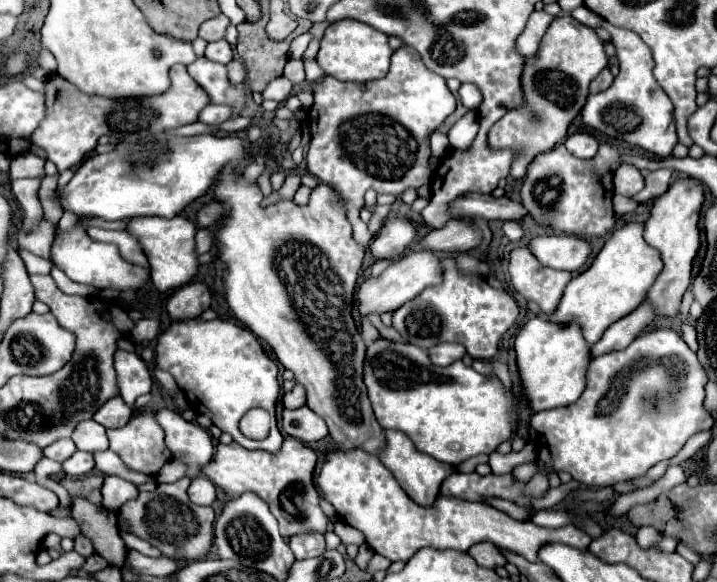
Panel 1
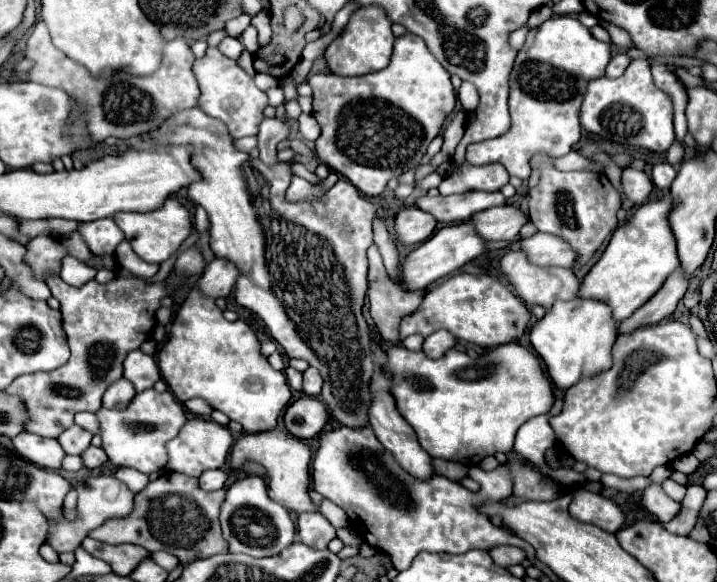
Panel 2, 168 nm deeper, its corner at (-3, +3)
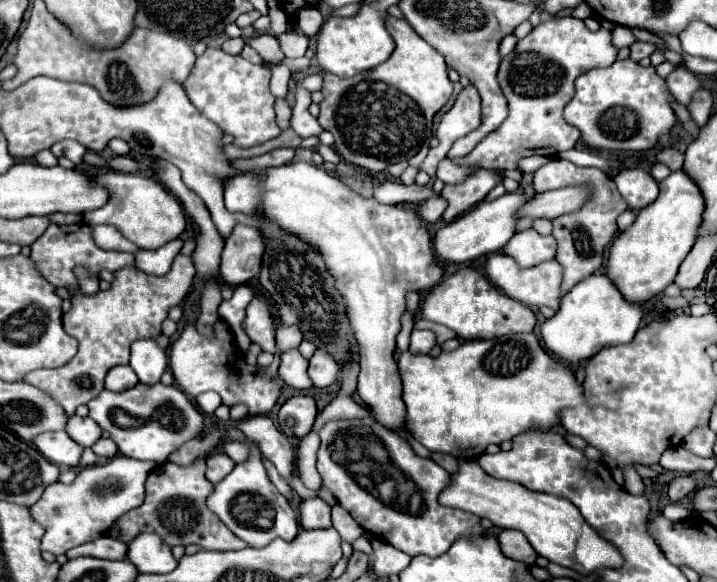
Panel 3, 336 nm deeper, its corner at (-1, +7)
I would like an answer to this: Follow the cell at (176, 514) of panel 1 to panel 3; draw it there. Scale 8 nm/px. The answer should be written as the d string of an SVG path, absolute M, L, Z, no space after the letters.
M195 459L191 465L175 465L171 461L155 467L145 483L147 495L141 507L127 511L117 521L121 529L121 537L135 537L139 533L157 533L165 543L173 545L201 545L209 551L229 551L229 549L245 549L247 543L239 541L215 513L211 513L205 505L205 499L213 491L213 483L205 477L205 459Z

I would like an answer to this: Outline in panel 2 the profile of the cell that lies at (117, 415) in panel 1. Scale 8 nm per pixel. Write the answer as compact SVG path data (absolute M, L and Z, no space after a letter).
M119 379L117 383L113 383L105 395L103 395L103 407L105 409L125 409L131 399L135 397L135 389L127 379Z

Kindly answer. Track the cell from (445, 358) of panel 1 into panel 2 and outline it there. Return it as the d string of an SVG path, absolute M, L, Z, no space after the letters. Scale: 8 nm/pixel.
M437 331L435 335L429 335L423 343L423 353L431 359L439 359L441 355L445 355L449 349L453 349L457 345L455 335L449 335L449 331Z

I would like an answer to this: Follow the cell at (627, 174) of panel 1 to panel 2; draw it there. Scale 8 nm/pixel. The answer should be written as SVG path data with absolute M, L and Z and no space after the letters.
M633 167L623 169L621 185L623 185L625 195L637 205L641 205L649 197L649 193L653 191L653 183L651 183L649 175L639 169L633 169Z

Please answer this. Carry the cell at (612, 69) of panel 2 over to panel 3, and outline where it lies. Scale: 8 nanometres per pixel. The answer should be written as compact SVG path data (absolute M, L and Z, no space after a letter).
M633 43L631 45L631 59L641 61L643 57L649 57L657 49L655 43Z

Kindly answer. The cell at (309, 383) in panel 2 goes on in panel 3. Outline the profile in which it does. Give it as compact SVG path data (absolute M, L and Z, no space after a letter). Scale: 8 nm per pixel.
M317 349L309 359L309 377L315 387L329 387L331 383L337 381L339 371L341 371L339 363L335 363L335 359L327 355L327 351Z

